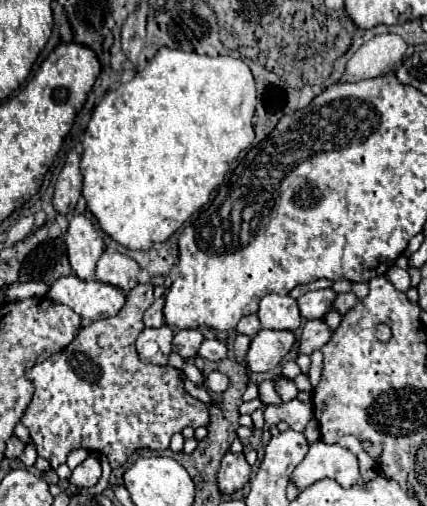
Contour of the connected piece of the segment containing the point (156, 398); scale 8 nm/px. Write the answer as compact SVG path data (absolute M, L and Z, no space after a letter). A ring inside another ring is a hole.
M137 285L127 293L125 307L109 319L93 321L81 327L79 335L59 353L51 355L43 363L37 363L27 371L27 379L33 381L35 393L21 417L21 423L31 431L33 445L37 455L47 459L53 469L65 463L67 455L73 449L87 449L95 453L105 453L111 461L111 467L121 467L137 449L163 451L169 447L169 441L175 433L181 433L185 427L205 427L209 423L209 409L199 399L191 397L183 389L183 381L175 367L157 367L141 363L135 351L135 341L143 331L143 313L155 301L153 285Z

